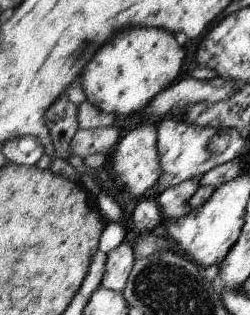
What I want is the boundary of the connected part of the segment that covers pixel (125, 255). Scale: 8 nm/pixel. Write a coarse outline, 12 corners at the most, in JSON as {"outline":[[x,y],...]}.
{"outline":[[133,247],[110,250],[101,287],[122,293],[135,260]]}

